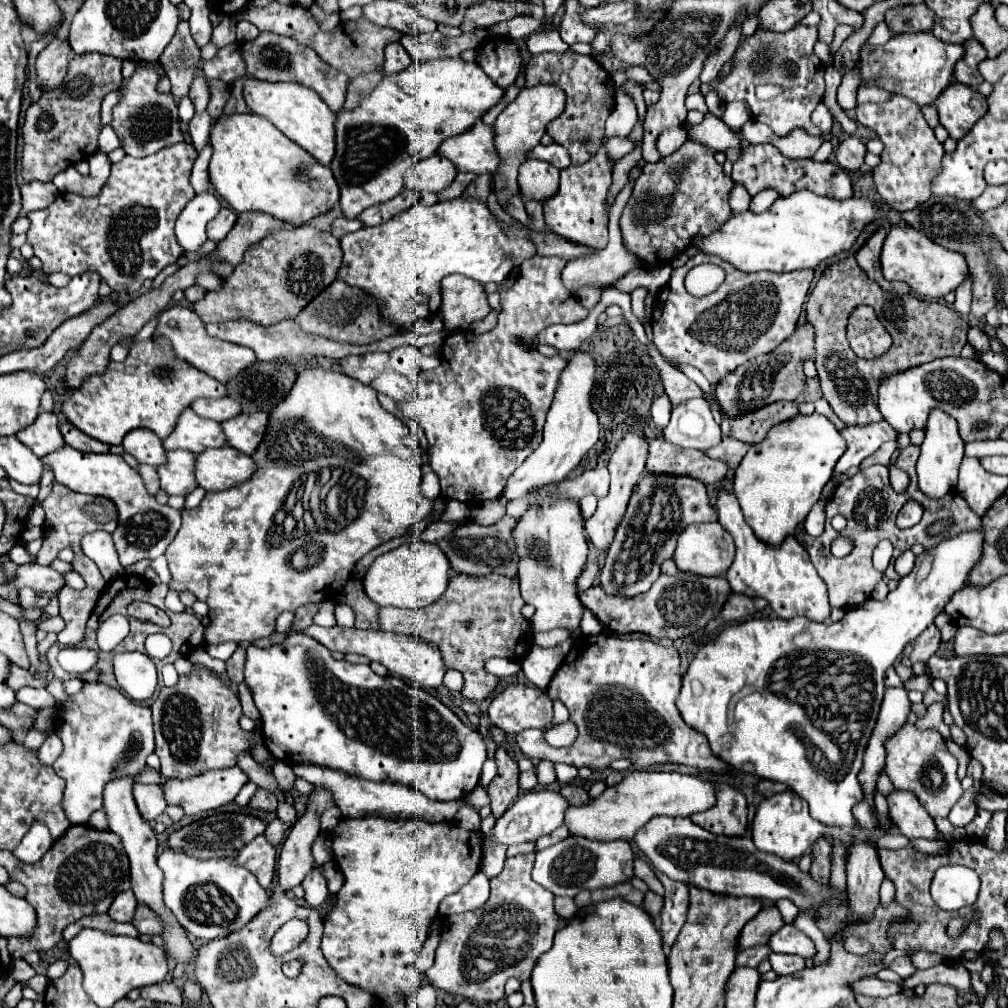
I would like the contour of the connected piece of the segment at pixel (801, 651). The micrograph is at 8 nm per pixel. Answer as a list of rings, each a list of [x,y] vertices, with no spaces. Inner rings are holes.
[[[972,531],[972,533],[962,533],[954,539],[946,539],[942,541],[938,547],[934,547],[934,551],[926,551],[916,559],[916,567],[910,575],[902,577],[898,583],[898,589],[890,591],[888,597],[884,601],[876,601],[876,599],[866,599],[860,607],[850,609],[840,621],[836,623],[816,623],[810,621],[806,617],[794,617],[794,619],[750,619],[738,625],[730,625],[726,627],[716,639],[712,639],[710,643],[706,643],[704,647],[698,649],[698,653],[694,655],[688,671],[684,673],[682,679],[682,689],[680,695],[676,699],[678,711],[682,715],[682,719],[696,731],[704,733],[710,741],[710,747],[714,751],[716,757],[724,759],[726,763],[730,763],[734,769],[740,769],[744,765],[752,765],[754,773],[760,775],[762,779],[770,779],[770,781],[780,781],[786,783],[788,787],[792,787],[792,791],[796,795],[800,795],[808,805],[810,805],[810,815],[826,825],[836,825],[836,827],[848,827],[852,829],[856,825],[856,821],[852,819],[852,807],[860,801],[860,783],[858,783],[858,773],[862,767],[862,757],[864,757],[864,745],[868,743],[872,729],[876,725],[878,719],[878,711],[880,711],[880,703],[884,697],[884,673],[888,667],[892,667],[892,663],[898,659],[898,655],[902,653],[906,643],[912,643],[930,623],[934,623],[934,617],[944,611],[944,605],[948,603],[948,599],[964,587],[968,571],[978,563],[980,559],[980,551],[984,545],[984,533],[980,531]]]

